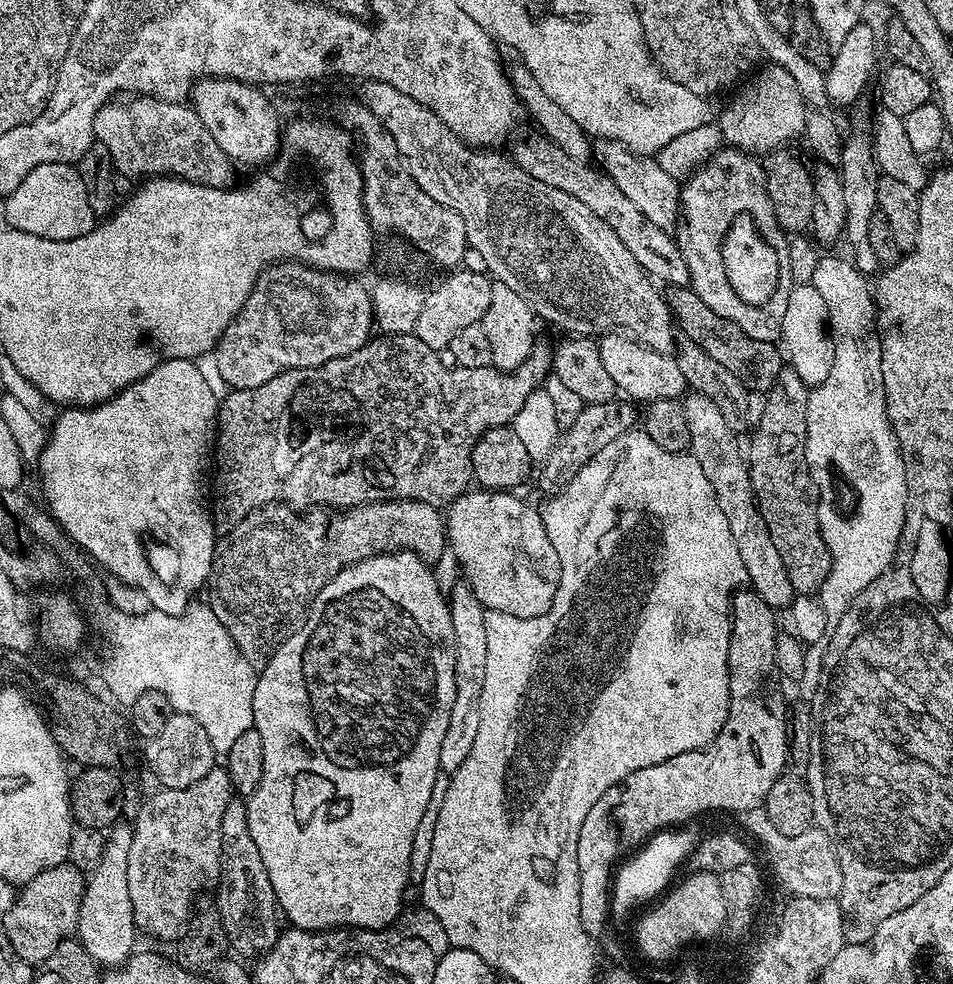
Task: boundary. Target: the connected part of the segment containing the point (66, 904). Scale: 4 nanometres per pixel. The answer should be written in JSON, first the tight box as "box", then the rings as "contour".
{"box":[2,862,85,966],"contour":[[[65,862],[42,870],[42,874],[19,889],[16,901],[2,916],[2,930],[18,958],[39,966],[46,958],[50,958],[50,954],[54,954],[57,946],[77,931],[85,883],[85,873],[80,873],[72,862]]]}

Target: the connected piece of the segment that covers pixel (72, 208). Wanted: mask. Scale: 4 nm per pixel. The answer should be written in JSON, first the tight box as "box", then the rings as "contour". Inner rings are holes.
{"box":[3,164,98,238],"contour":[[[43,164],[30,170],[30,174],[22,178],[22,186],[11,192],[3,204],[9,229],[38,234],[38,238],[78,238],[98,223],[97,216],[90,210],[90,198],[86,198],[86,186],[79,171],[71,164]]]}

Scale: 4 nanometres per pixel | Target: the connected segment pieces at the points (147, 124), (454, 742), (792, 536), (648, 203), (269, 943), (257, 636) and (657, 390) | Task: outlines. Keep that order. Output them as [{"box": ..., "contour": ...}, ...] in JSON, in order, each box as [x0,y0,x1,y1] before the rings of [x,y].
[{"box":[94,94,233,188],"contour":[[[139,94],[131,98],[113,98],[94,114],[94,124],[130,124],[130,142],[140,142],[142,178],[177,176],[179,180],[211,188],[227,188],[233,183],[233,161],[228,159],[222,146],[210,138],[210,130],[202,126],[196,112],[187,103]]]},{"box":[438,582,489,774],"contour":[[[459,582],[452,588],[452,596],[447,597],[448,609],[452,615],[454,626],[454,707],[450,710],[450,723],[446,725],[446,735],[442,737],[442,750],[438,750],[440,759],[440,771],[444,774],[451,774],[470,758],[470,746],[474,746],[474,737],[478,735],[478,710],[482,706],[482,686],[486,686],[486,618],[489,613],[484,604],[478,602],[474,590],[467,582]]]},{"box":[746,366,832,596],"contour":[[[789,366],[781,367],[778,378],[774,378],[774,386],[763,397],[764,409],[760,412],[760,421],[751,429],[752,441],[746,444],[746,459],[753,483],[762,518],[766,520],[766,527],[774,540],[778,553],[782,556],[786,573],[790,576],[790,583],[796,594],[810,596],[819,593],[822,582],[832,569],[830,550],[824,541],[822,527],[822,503],[820,504],[821,489],[812,475],[810,467],[810,429],[808,426],[808,394],[809,384],[798,376]]]},{"box":[592,139,682,231],"contour":[[[595,139],[592,147],[593,159],[598,160],[596,162],[601,171],[607,173],[618,186],[618,190],[622,191],[622,194],[625,194],[626,198],[630,199],[630,202],[637,206],[650,222],[654,223],[654,226],[664,231],[671,231],[677,225],[682,210],[681,185],[657,164],[655,157],[634,155],[624,144],[610,139]]]},{"box":[216,796,280,956],"contour":[[[234,796],[227,803],[222,814],[221,833],[222,854],[216,883],[216,907],[220,920],[229,931],[234,950],[236,948],[246,954],[254,953],[254,956],[263,954],[276,944],[280,933],[278,905],[269,875],[266,874],[266,866],[263,865],[262,854],[259,853],[258,846],[249,832],[248,807],[243,799]]]},{"box":[206,500,446,666],"contour":[[[375,500],[372,504],[359,504],[356,508],[346,508],[343,510],[308,510],[303,514],[297,514],[293,509],[278,503],[266,504],[262,508],[255,508],[249,516],[243,516],[229,532],[223,533],[216,541],[214,558],[210,566],[210,574],[206,585],[207,603],[214,610],[214,614],[226,626],[230,638],[238,646],[238,650],[254,666],[267,664],[270,657],[280,649],[286,641],[295,634],[296,629],[304,622],[308,615],[309,608],[317,594],[330,583],[333,578],[340,573],[343,568],[348,568],[352,564],[362,562],[371,556],[381,554],[395,554],[397,552],[412,552],[425,564],[435,565],[435,560],[440,560],[446,556],[446,520],[442,515],[441,509],[430,506],[426,502],[417,500]]]},{"box":[598,330,686,402],"contour":[[[609,330],[603,333],[598,343],[602,354],[602,366],[606,366],[606,374],[614,378],[614,386],[625,397],[636,402],[641,402],[640,400],[651,402],[674,400],[685,395],[686,385],[682,378],[682,370],[678,370],[675,359],[671,355],[655,352],[653,348],[640,343],[639,339],[620,330]]]}]

